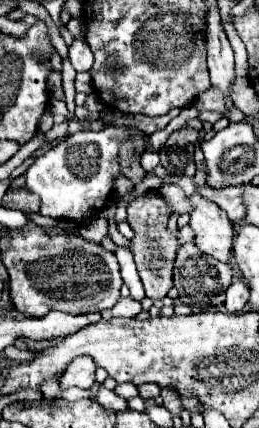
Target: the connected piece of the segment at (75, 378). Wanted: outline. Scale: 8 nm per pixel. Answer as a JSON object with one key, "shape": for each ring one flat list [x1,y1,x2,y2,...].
{"shape":[[79,356,79,358,75,358,69,366,67,366,67,370,65,370,65,374,61,376,61,380,59,380,59,386,61,386,61,390,67,390,67,388,71,388,71,386,77,386,77,388,91,388,93,386,93,382,95,382,95,364,93,364,93,360,89,358,89,356]]}

